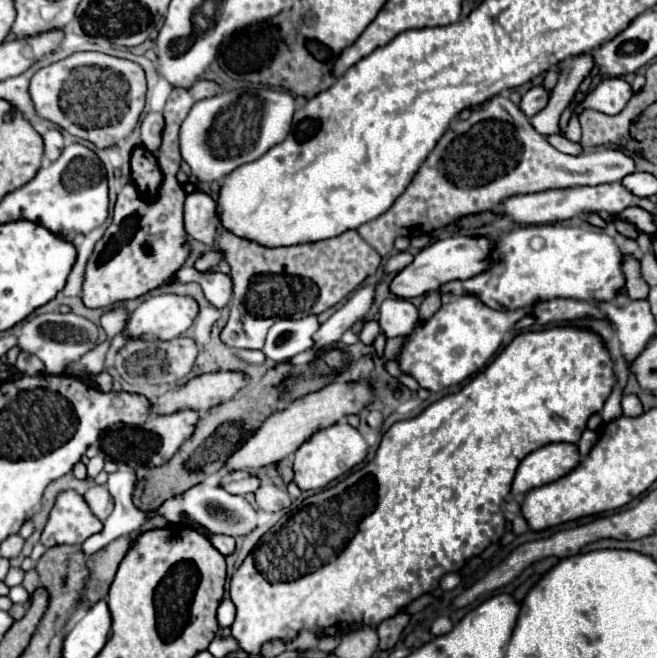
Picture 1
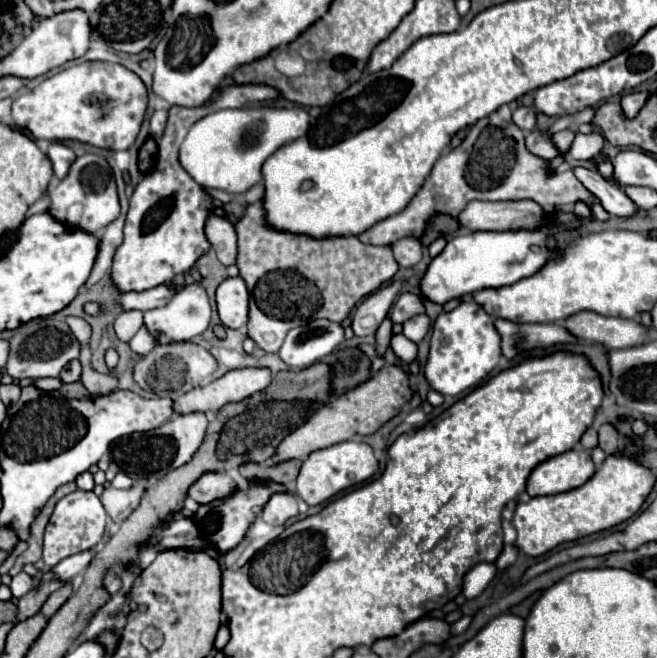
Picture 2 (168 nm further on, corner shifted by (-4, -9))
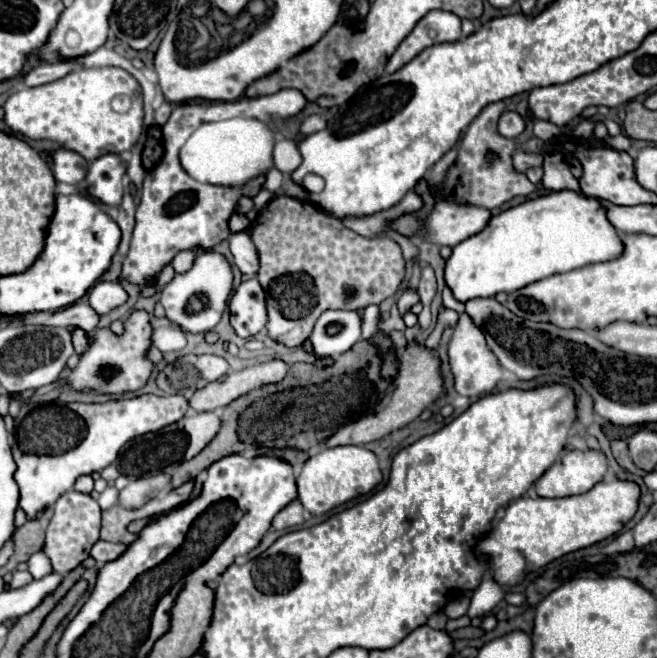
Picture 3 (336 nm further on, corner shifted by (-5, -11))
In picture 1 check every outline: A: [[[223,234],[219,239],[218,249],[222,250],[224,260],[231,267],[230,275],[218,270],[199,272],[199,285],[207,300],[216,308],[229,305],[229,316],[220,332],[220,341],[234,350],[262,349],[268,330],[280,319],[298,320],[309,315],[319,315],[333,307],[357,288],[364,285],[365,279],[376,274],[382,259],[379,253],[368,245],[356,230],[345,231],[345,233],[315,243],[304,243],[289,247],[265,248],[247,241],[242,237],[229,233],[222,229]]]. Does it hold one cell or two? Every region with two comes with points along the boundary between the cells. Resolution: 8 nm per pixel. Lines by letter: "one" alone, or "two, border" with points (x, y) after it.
A: two, border (230, 275), (231, 295), (228, 304)

